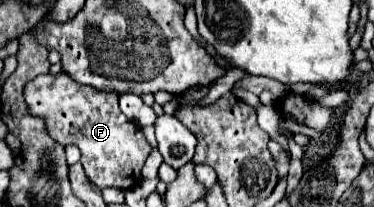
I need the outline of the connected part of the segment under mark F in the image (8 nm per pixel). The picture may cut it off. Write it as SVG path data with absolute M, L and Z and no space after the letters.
M43 74L27 82L23 92L29 112L45 120L47 134L59 144L75 144L81 150L85 174L97 188L131 188L141 180L141 168L151 152L151 144L121 110L115 92L97 92L91 86L79 84L67 74Z

